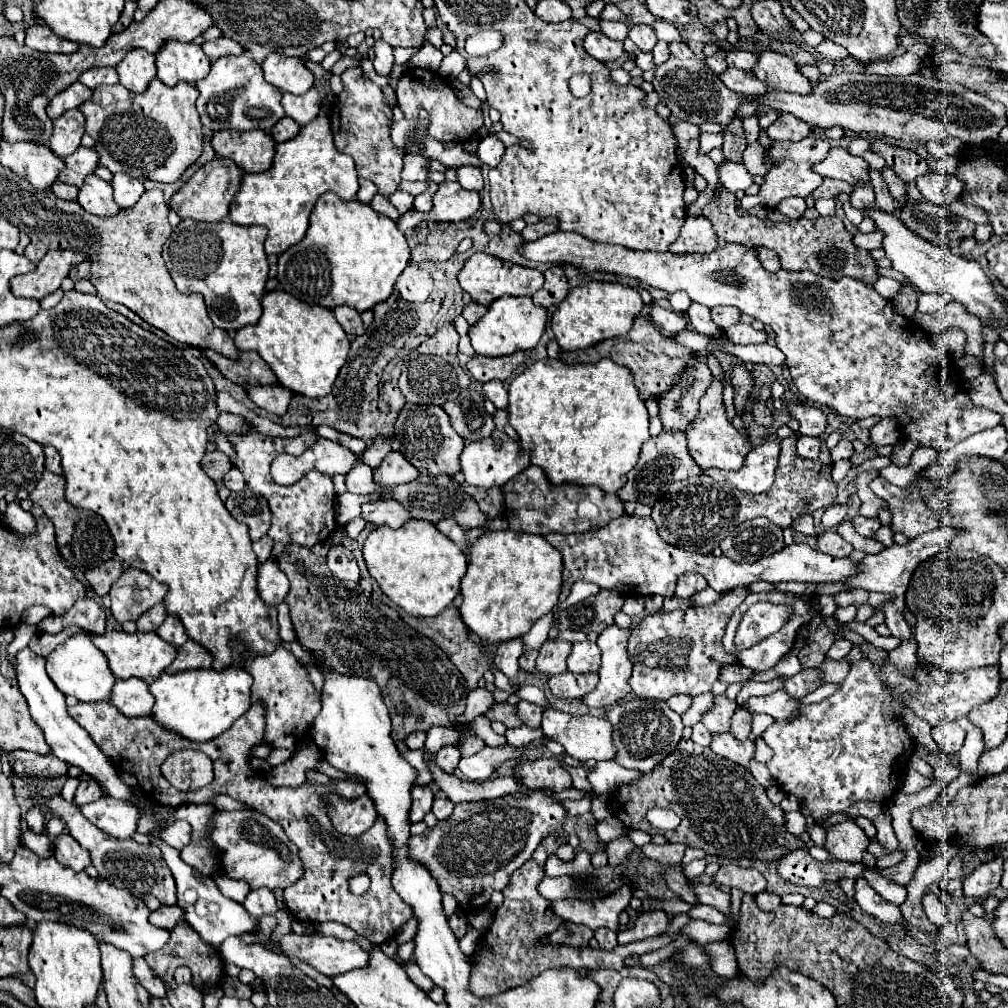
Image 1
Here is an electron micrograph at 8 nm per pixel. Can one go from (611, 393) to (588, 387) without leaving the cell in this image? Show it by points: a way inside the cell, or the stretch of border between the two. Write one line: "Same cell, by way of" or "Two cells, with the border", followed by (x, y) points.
Same cell, by way of (600, 390)

